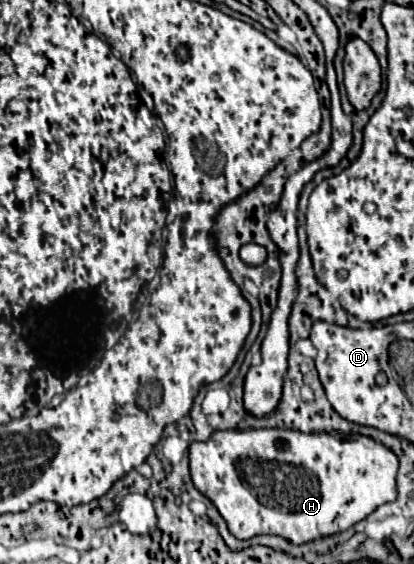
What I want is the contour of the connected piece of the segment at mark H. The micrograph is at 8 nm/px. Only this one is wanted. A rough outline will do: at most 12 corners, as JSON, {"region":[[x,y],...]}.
{"region":[[218,430],[190,476],[236,538],[294,544],[396,498],[370,436]]}

